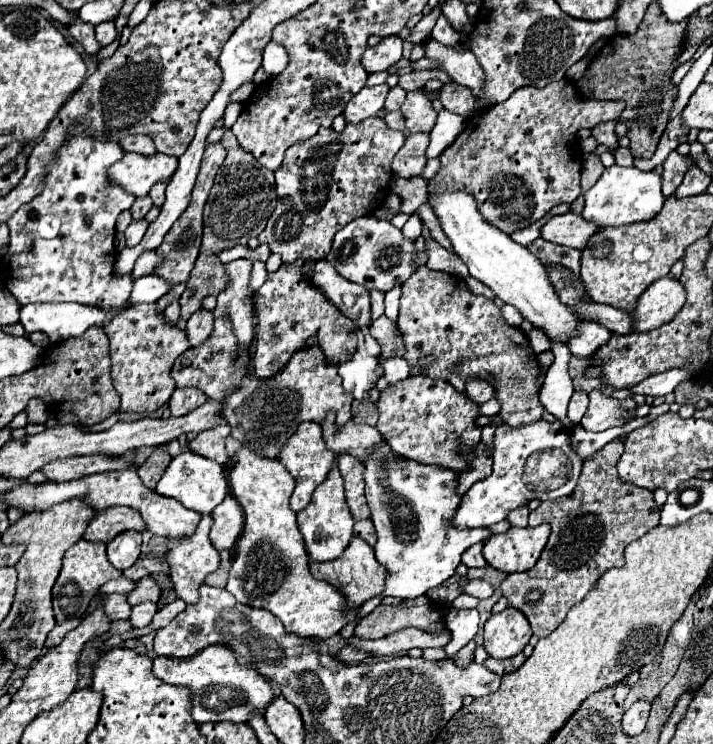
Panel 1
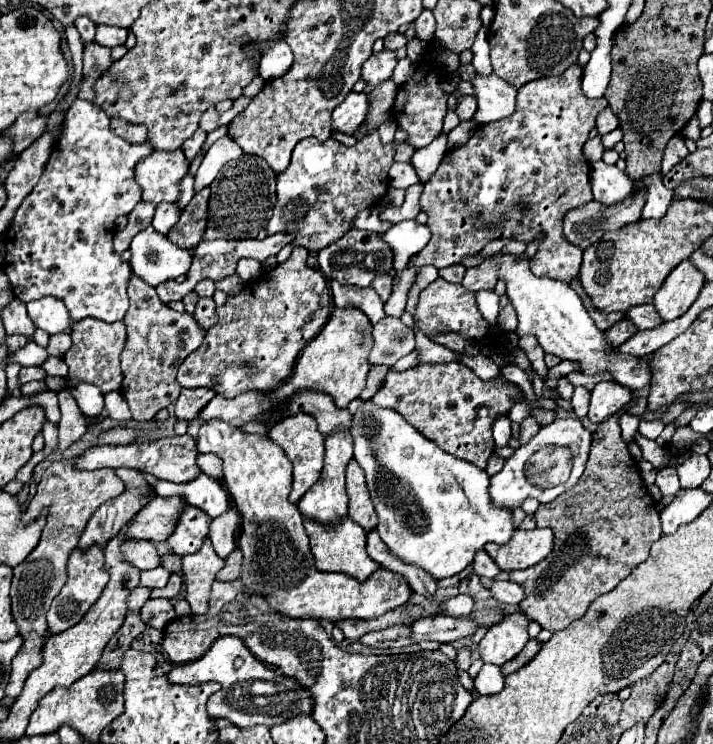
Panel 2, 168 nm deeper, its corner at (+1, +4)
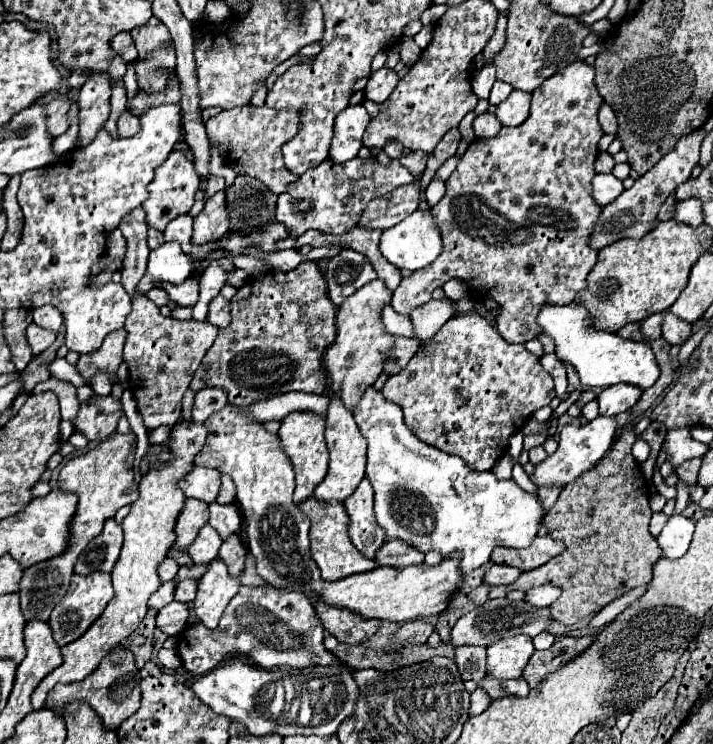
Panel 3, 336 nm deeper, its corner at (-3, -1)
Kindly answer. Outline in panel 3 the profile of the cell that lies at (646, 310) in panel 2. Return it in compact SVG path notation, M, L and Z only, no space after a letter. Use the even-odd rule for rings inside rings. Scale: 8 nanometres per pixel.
M663 311L663 321L661 321L661 337L671 343L683 343L689 335L691 335L691 323L685 323L683 319L679 319L677 315L673 315L671 311Z

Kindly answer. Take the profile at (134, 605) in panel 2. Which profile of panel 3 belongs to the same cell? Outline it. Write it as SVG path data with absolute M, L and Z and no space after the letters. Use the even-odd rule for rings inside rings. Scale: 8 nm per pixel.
M169 581L169 583L163 583L149 599L149 609L155 609L159 611L161 607L165 607L167 603L173 601L173 591L175 591L175 583Z

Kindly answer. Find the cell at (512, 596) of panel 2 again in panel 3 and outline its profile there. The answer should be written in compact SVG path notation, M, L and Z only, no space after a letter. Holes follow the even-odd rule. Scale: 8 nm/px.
M541 585L541 587L533 587L525 593L525 601L531 603L533 607L549 607L557 597L561 595L559 587L553 585Z

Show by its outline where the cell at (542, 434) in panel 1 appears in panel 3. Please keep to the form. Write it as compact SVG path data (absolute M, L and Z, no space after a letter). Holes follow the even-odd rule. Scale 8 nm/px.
M601 415L593 421L589 421L587 425L565 425L561 429L561 439L559 439L557 451L553 455L547 455L547 459L541 461L539 465L535 465L535 471L529 475L529 479L537 487L563 489L567 483L573 483L583 473L587 473L609 451L613 439L615 439L615 431L617 431L615 417L601 417Z

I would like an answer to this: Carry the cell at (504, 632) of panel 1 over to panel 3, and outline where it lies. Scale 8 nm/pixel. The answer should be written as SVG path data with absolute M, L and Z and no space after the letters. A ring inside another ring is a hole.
M529 635L501 639L487 647L487 673L495 679L519 679L535 647Z

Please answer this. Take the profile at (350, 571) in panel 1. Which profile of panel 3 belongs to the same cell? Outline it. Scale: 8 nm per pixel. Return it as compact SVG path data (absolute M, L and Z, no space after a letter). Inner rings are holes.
M309 497L305 503L299 505L299 509L311 519L311 555L315 563L321 569L321 579L325 581L337 581L355 573L367 573L375 569L375 561L365 557L361 551L355 549L355 545L349 539L349 517L343 509L343 503L319 503L313 497Z

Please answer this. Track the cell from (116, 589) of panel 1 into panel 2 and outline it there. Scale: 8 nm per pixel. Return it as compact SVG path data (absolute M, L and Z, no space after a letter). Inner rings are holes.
M163 566L153 568L153 570L143 570L141 572L141 586L149 586L149 588L163 588L169 580L171 572Z

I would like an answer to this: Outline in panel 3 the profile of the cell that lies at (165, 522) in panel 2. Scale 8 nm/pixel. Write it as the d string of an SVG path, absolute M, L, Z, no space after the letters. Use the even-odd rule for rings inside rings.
M185 499L185 505L181 509L181 515L175 523L175 545L179 551L185 551L189 543L193 543L197 531L207 523L209 511L207 503L197 499Z

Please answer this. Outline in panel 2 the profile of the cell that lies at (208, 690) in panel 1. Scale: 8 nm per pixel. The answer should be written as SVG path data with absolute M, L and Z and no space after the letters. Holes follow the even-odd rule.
M223 636L213 642L211 650L195 662L175 664L167 674L169 682L175 684L205 684L219 682L223 688L215 692L207 702L207 712L213 718L225 718L239 728L253 728L257 724L275 726L293 716L311 716L313 714L313 698L311 692L299 684L295 678L285 676L281 670L273 670L261 660L257 660L249 648L235 636Z

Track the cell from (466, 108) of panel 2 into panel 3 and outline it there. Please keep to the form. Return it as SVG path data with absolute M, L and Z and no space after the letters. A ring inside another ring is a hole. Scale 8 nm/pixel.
M481 113L473 121L475 137L493 137L501 129L501 123L497 123L497 117L493 113Z

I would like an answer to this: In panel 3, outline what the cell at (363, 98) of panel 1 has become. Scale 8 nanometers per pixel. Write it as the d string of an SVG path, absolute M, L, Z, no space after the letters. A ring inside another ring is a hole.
M349 105L335 119L335 135L331 141L329 157L335 163L345 163L357 157L361 149L361 139L371 117L363 105Z

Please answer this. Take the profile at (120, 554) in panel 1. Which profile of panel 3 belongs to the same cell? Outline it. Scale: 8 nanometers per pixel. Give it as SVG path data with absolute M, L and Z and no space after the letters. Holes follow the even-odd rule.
M167 557L165 561L161 561L161 567L159 567L161 581L163 581L163 583L165 583L165 581L171 581L171 579L177 575L177 569L179 569L179 565L177 565L171 557Z

